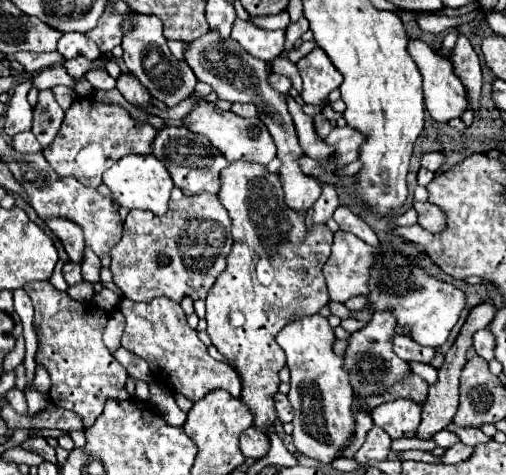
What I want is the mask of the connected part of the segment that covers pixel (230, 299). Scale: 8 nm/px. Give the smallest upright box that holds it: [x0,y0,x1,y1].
[207,162,333,432]

